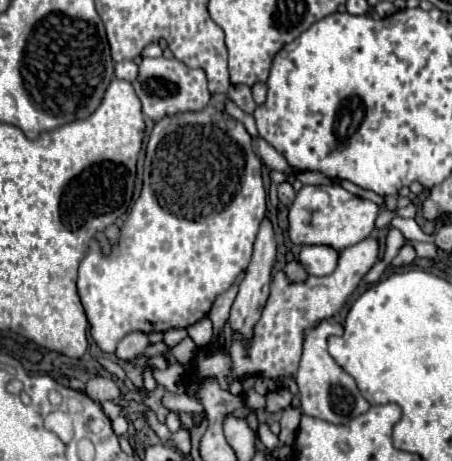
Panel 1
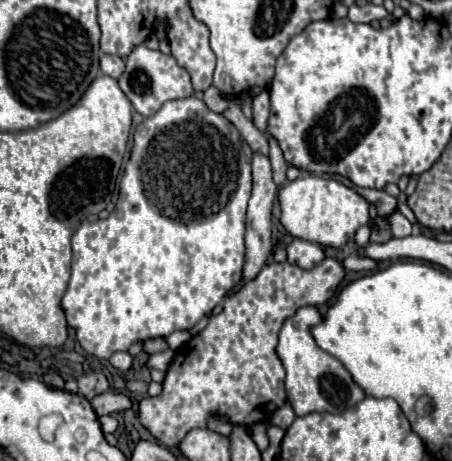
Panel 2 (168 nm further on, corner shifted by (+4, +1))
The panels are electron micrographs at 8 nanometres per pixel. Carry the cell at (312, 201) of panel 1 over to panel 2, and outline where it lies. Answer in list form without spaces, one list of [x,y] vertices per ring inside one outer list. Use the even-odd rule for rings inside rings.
[[[304,174],[298,176],[292,182],[286,182],[278,192],[278,202],[282,208],[280,222],[282,226],[294,236],[302,240],[316,242],[320,246],[332,246],[340,248],[346,242],[354,240],[354,232],[358,226],[368,224],[368,202],[364,196],[360,196],[354,188],[332,180],[322,178],[316,174]]]

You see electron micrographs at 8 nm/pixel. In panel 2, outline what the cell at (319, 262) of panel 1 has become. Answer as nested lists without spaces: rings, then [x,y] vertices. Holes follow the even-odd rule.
[[[294,238],[288,244],[286,252],[288,252],[288,262],[300,268],[314,268],[316,264],[320,264],[320,260],[324,260],[324,252],[318,244],[300,238]]]

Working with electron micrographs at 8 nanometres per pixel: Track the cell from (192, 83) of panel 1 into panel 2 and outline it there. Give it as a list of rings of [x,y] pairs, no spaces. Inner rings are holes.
[[[140,44],[130,52],[130,56],[126,58],[124,74],[118,78],[118,84],[136,108],[136,112],[140,112],[142,116],[150,116],[168,100],[188,98],[194,92],[188,72],[176,64],[174,56],[166,56],[160,50],[150,50],[146,48],[146,44]]]

